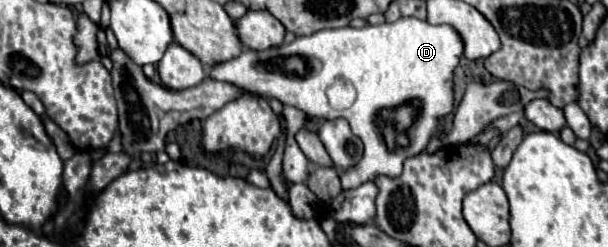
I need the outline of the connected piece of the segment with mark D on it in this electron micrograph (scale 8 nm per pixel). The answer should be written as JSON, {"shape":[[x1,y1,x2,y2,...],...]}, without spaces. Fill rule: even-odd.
{"shape":[[401,18,397,22,391,22,391,24,383,22,379,26,363,26,363,28,345,26,345,28,333,28,333,30,319,30,317,34,311,34,311,36,297,36,291,44,281,44,261,52,243,48,239,56,211,66,207,70,207,78,229,82,237,88,261,94,265,98,277,98,281,104,293,106,315,118,325,118,325,120,345,118,351,124,353,134,359,136,365,144,363,160,353,170,347,170,341,176,341,188,349,190,349,188,357,188,361,182,373,180,377,174,385,174,391,178,399,176,403,170,403,160,427,148,431,136,437,132,437,118,447,116,453,110,453,70,459,64,461,56,463,56,463,42,461,42,461,36,451,26,445,26,445,24,433,26,419,18],[285,70,307,70,307,72,305,76,297,76,297,74,285,74],[337,78,351,80,351,84,357,90,357,100,347,110,333,110,325,96,325,88],[415,100,419,102,419,108,415,112,413,124,409,126,409,146,389,148,387,142,381,140,381,136,377,134,377,122,375,122,377,110,399,108,403,104,413,104]]}

